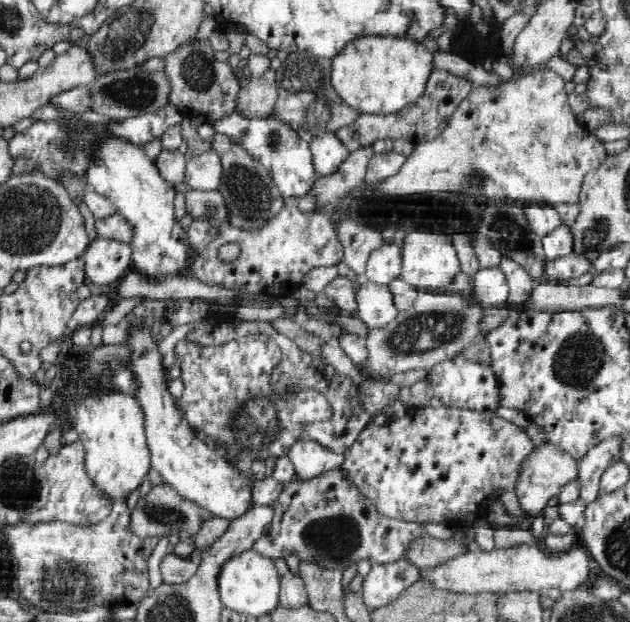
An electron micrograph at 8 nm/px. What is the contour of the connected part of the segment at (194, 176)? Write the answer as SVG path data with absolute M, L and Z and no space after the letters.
M212 149L187 161L185 183L193 190L215 191L221 185L222 175L221 156Z

